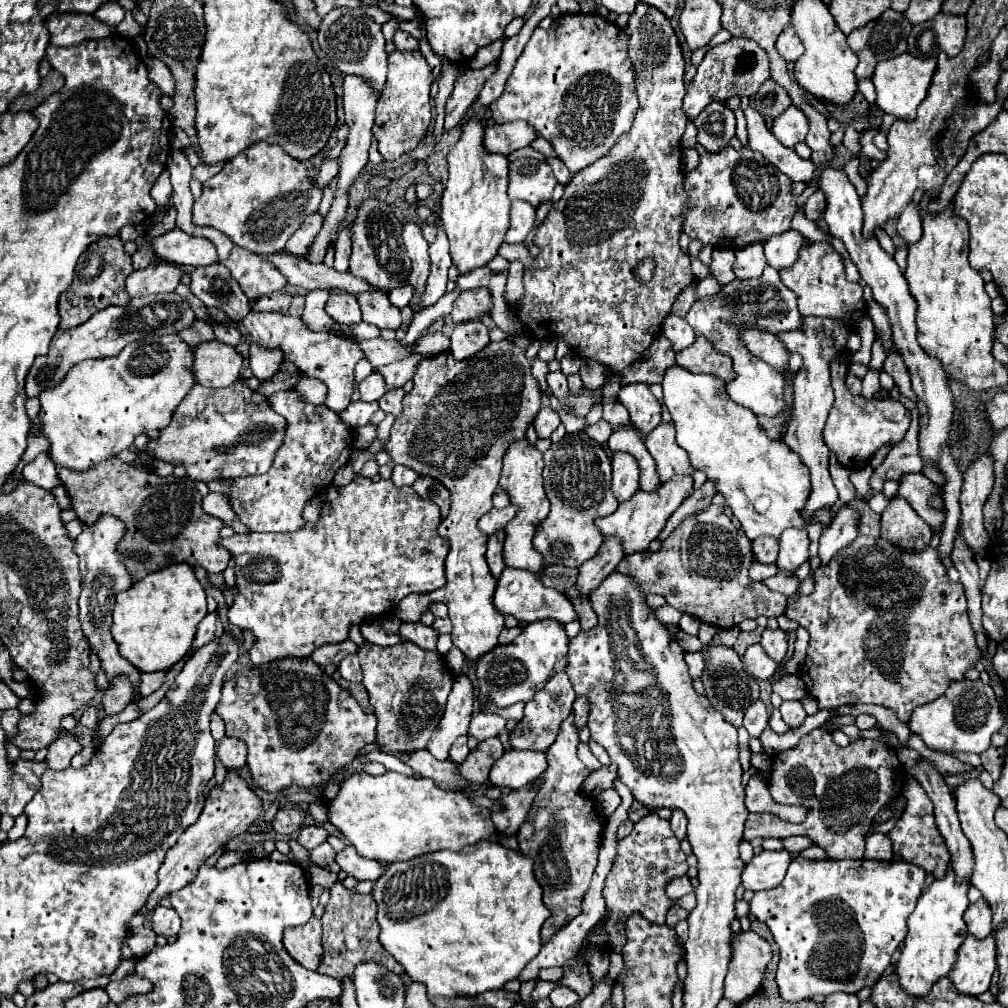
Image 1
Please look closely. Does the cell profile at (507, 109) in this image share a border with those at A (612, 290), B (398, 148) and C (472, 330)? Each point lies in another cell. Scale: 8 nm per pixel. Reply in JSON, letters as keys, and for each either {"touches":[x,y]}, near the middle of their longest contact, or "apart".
{"A":{"touches":[634,115]},"B":"apart","C":"apart"}

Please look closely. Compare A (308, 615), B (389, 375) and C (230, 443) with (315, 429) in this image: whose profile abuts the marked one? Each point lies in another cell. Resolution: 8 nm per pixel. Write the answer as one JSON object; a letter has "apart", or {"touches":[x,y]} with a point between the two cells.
{"A":{"touches":[279,532]},"B":"apart","C":{"touches":[276,449]}}

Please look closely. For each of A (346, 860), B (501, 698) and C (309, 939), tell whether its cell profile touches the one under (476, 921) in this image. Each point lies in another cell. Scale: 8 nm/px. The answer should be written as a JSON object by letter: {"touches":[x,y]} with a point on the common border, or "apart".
{"A":{"touches":[379,876]},"B":"apart","C":"apart"}

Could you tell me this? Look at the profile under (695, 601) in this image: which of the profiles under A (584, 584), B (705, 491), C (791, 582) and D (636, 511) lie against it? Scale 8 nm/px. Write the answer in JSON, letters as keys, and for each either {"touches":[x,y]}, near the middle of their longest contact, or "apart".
{"A":{"touches":[620,561]},"B":{"touches":[683,520]},"C":{"touches":[774,591]},"D":{"touches":[636,552]}}

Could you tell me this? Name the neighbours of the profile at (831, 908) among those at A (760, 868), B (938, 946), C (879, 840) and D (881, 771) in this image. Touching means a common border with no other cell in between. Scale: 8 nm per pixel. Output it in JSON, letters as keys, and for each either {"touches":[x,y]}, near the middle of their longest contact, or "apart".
{"A":{"touches":[782,879]},"B":{"touches":[910,914]},"C":{"touches":[877,860]},"D":{"touches":[845,858]}}

